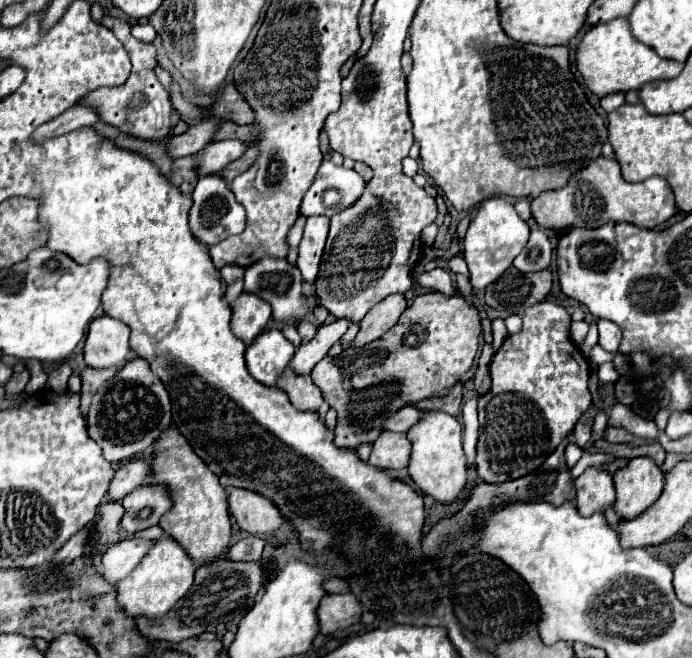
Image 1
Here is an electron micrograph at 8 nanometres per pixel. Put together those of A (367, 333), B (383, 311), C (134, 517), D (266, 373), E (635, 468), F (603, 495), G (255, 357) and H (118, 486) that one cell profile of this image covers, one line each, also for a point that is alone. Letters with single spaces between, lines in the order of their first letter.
A B
C
D G
E
F
H

